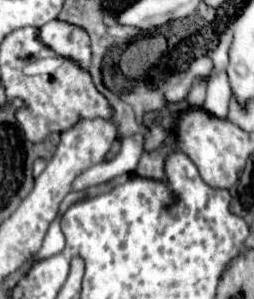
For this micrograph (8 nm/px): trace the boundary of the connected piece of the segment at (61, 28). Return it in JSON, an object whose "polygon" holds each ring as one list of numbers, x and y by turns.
{"polygon":[[51,20,39,28,39,40,55,50,59,56,71,58,77,66,83,66,85,70,89,68,91,44,89,36,81,28,75,28,61,20]]}

